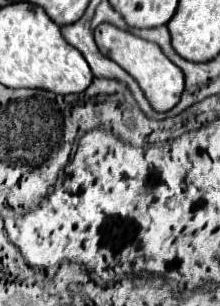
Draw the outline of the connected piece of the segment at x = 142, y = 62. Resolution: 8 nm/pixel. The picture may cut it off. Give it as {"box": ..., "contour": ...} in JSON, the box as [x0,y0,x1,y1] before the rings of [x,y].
{"box":[95,23,185,111],"contour":[[[101,23],[95,29],[95,41],[103,55],[107,55],[115,63],[119,63],[139,83],[145,97],[157,111],[169,111],[177,105],[177,101],[181,101],[181,93],[185,89],[185,75],[171,59],[165,57],[165,53],[161,51],[161,47],[157,43],[145,41],[111,23]]]}

